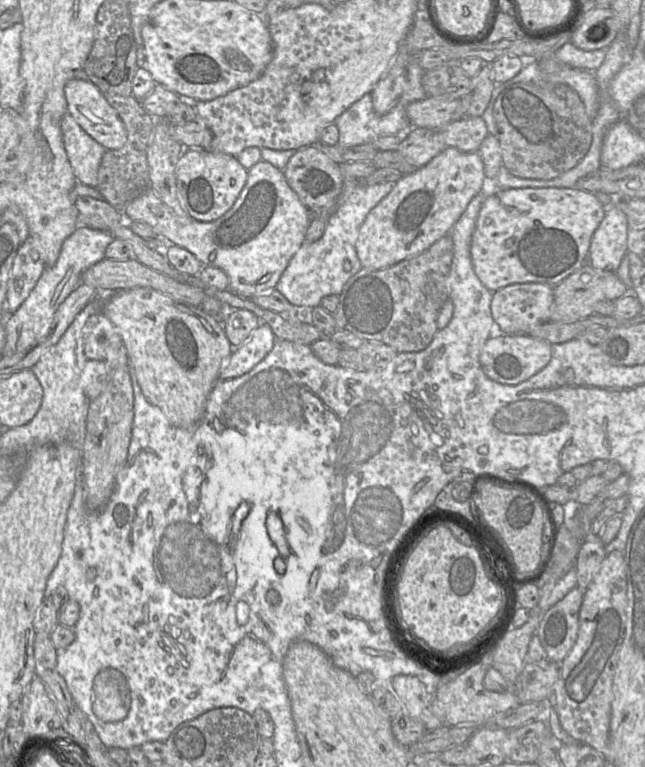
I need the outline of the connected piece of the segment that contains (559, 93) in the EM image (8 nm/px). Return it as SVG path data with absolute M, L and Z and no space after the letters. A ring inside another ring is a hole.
M515 83L505 88L493 105L493 115L497 124L497 138L500 143L502 164L514 176L523 179L550 180L575 167L587 154L592 143L592 119L587 115L579 95L569 86L561 83Z

